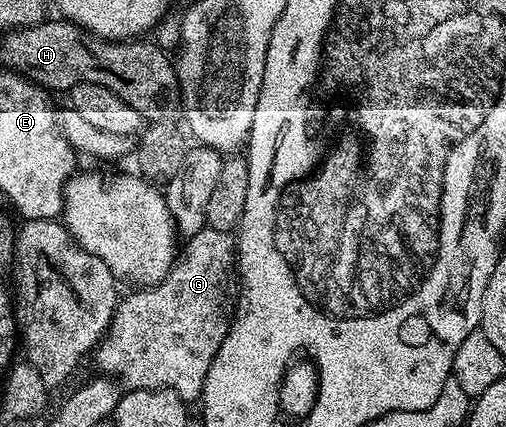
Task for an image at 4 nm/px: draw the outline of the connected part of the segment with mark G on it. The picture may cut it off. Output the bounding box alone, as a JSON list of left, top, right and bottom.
[93,226,237,401]

